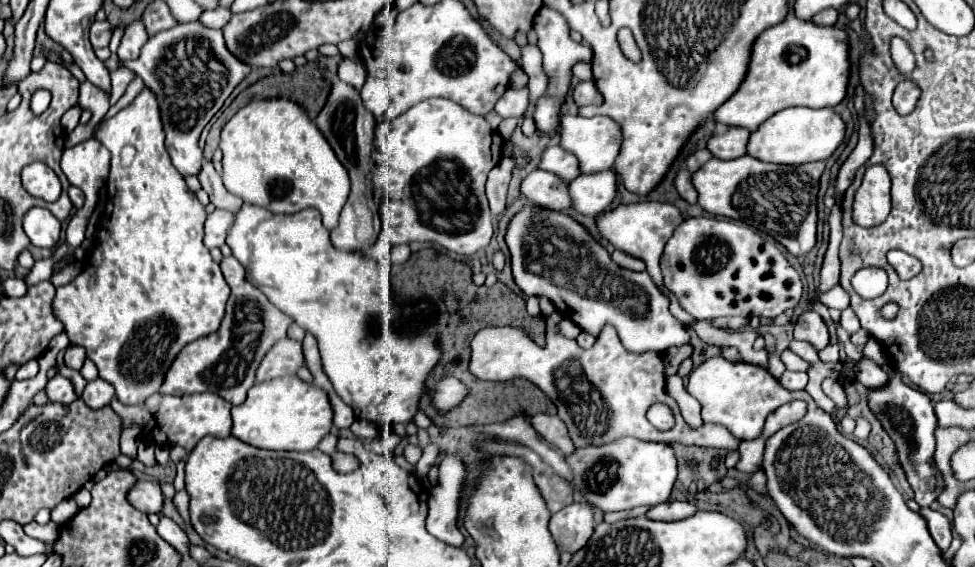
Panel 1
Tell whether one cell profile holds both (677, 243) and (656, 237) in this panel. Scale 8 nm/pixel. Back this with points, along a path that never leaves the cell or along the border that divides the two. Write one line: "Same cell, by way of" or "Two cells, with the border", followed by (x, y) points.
Two cells, with the border (683, 217), (681, 222), (673, 229), (673, 234), (668, 238), (660, 258), (664, 286), (677, 298)

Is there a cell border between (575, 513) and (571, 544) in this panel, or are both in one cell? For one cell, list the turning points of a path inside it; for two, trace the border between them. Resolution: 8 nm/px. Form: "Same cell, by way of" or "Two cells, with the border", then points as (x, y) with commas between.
Same cell, by way of (572, 529)

